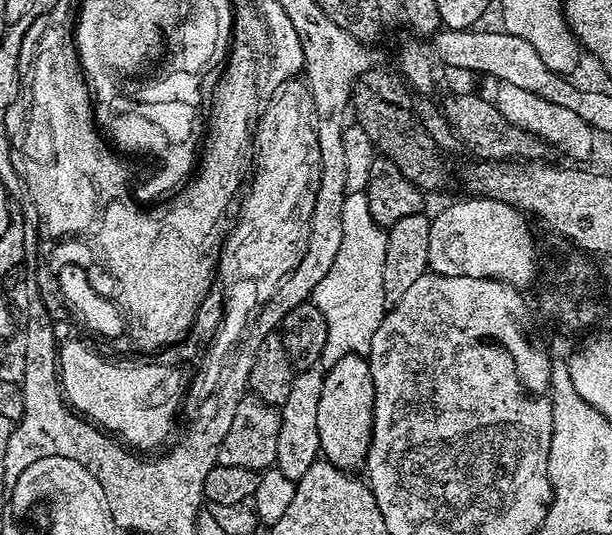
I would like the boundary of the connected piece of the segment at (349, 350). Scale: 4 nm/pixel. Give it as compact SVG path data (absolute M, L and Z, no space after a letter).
M365 191L347 194L342 214L344 225L344 241L340 241L340 249L336 253L336 261L332 261L332 269L328 269L324 281L316 285L312 302L326 315L328 341L324 341L322 363L329 365L340 361L345 355L366 355L372 345L372 333L380 329L382 316L388 310L384 297L384 253L386 252L386 231L376 221L372 221L372 212L368 210L368 197Z

